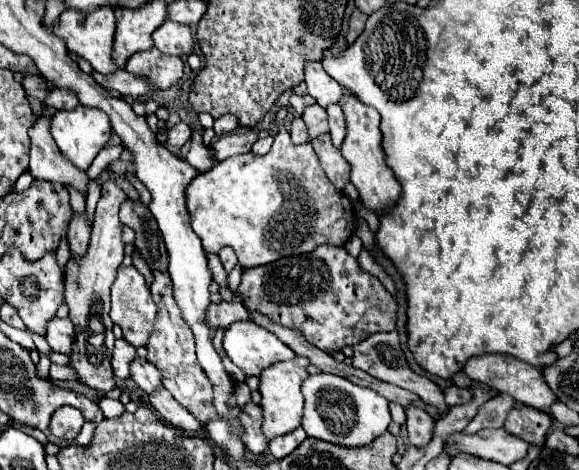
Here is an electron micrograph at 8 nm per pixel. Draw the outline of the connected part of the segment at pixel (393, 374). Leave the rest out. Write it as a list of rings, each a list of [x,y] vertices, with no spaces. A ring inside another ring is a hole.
[[[390,331],[390,333],[376,333],[376,335],[370,335],[368,339],[364,339],[362,343],[354,345],[354,357],[352,357],[352,365],[370,373],[372,377],[380,379],[380,381],[388,381],[396,387],[402,387],[402,389],[408,389],[412,393],[416,393],[424,403],[436,407],[442,415],[448,411],[448,405],[444,403],[444,393],[438,389],[438,385],[434,385],[430,379],[426,377],[420,377],[416,375],[408,363],[404,361],[404,353],[400,349],[400,341],[398,341],[398,333],[396,331]]]

